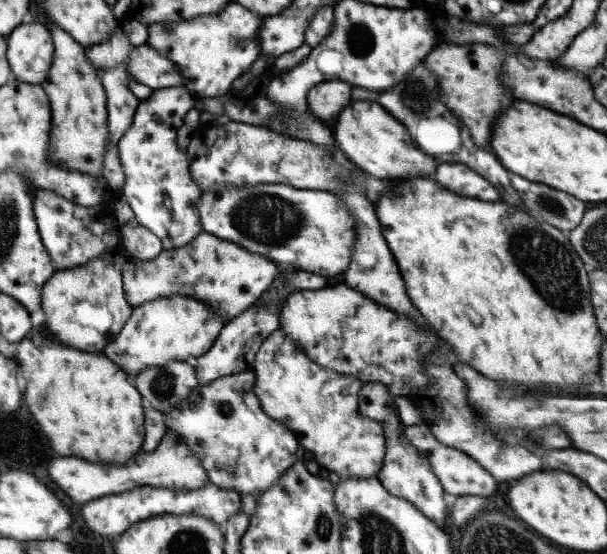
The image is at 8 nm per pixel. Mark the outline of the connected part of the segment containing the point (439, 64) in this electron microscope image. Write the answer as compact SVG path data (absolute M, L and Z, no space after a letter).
M440 45L421 61L435 74L443 105L468 129L472 142L478 148L488 148L492 118L498 118L498 114L514 100L511 90L498 76L501 57L500 52L488 45Z

